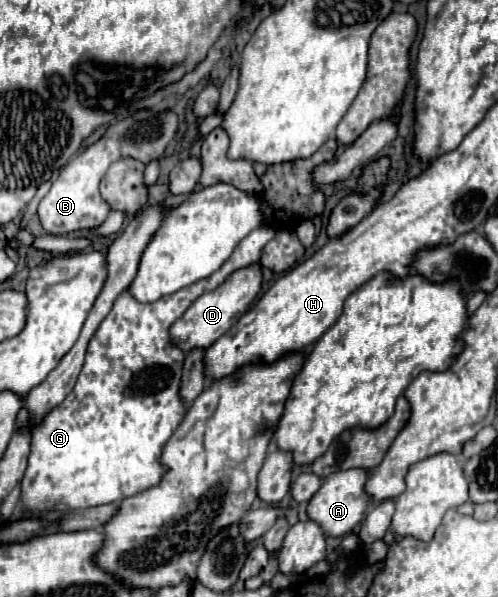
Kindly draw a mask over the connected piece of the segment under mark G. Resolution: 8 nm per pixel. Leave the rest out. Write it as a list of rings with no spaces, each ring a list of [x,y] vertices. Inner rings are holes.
[[[256,228],[252,230],[236,248],[236,252],[230,256],[230,260],[212,276],[194,282],[188,288],[178,290],[176,294],[164,296],[152,304],[142,304],[134,300],[128,292],[122,292],[110,314],[104,318],[100,328],[96,330],[96,338],[90,340],[86,350],[86,360],[82,366],[82,372],[78,374],[78,382],[74,390],[66,396],[66,400],[52,408],[40,422],[32,422],[26,408],[18,412],[16,428],[28,428],[30,430],[30,456],[28,456],[28,468],[22,478],[22,510],[24,514],[36,514],[36,512],[48,512],[48,510],[76,510],[76,508],[90,508],[90,506],[102,506],[102,504],[114,504],[128,496],[134,496],[150,486],[156,486],[164,474],[164,468],[158,462],[158,456],[172,436],[172,432],[178,428],[182,416],[184,416],[184,404],[178,398],[178,386],[180,386],[180,372],[182,362],[186,354],[176,348],[170,342],[170,326],[174,320],[178,320],[186,308],[204,292],[214,290],[220,286],[226,278],[232,276],[232,272],[240,268],[254,266],[260,260],[260,252],[264,244],[276,236],[280,230],[274,228]]]

